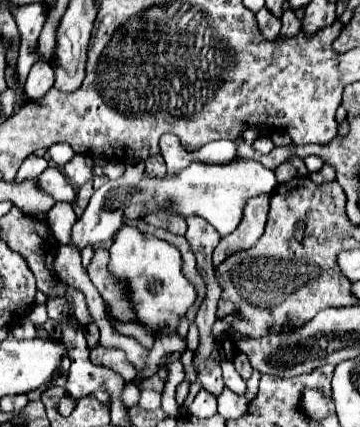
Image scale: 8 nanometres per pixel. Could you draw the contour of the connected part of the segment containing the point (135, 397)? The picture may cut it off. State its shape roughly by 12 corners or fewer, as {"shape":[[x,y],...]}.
{"shape":[[127,383],[122,394],[129,407],[138,404],[140,390]]}

